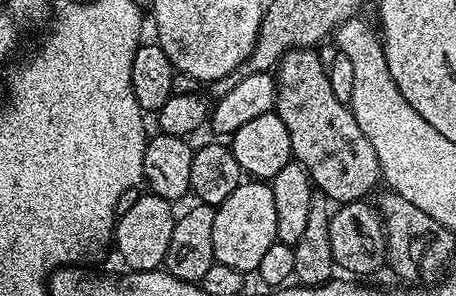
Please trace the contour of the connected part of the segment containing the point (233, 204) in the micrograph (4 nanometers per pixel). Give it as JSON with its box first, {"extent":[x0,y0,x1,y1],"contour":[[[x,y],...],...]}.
{"extent":[211,179,278,275],"contour":[[[245,179],[242,180],[239,187],[235,187],[235,191],[231,191],[231,195],[227,195],[227,199],[223,199],[223,203],[216,206],[217,214],[215,215],[215,227],[211,227],[211,243],[213,244],[214,262],[223,267],[235,267],[235,271],[246,275],[256,274],[259,263],[263,260],[263,254],[267,252],[271,246],[278,244],[277,232],[275,231],[275,195],[273,194],[272,184],[266,183],[261,179]]]}

